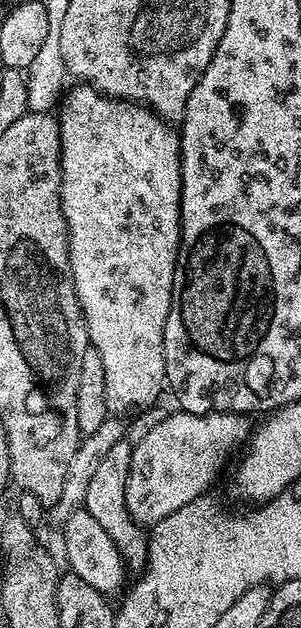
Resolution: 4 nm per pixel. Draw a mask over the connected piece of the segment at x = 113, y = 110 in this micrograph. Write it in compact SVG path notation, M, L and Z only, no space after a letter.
M75 84L75 87L73 87L73 88L72 88L72 90L71 90L71 87L70 87L70 89L68 89L68 90L67 90L67 91L66 91L66 93L64 93L64 95L63 95L63 97L62 97L62 99L61 99L61 101L60 101L60 103L59 103L59 105L58 105L58 107L57 107L57 121L58 121L58 123L59 123L59 171L60 171L60 172L61 172L61 192L60 192L60 193L59 193L59 206L60 206L60 208L62 208L62 210L63 210L63 216L64 216L64 218L65 218L65 224L66 224L66 225L67 225L67 233L66 233L66 236L67 236L67 263L68 263L68 264L69 264L69 265L71 265L71 283L72 283L72 284L73 284L73 288L74 288L74 289L75 289L75 295L76 295L76 296L77 296L77 300L78 300L78 301L79 301L79 307L80 307L80 308L81 308L81 312L82 312L82 313L83 313L83 315L84 315L84 316L85 316L85 324L86 324L86 325L87 325L87 341L88 341L88 343L89 343L89 346L90 346L90 349L93 349L93 350L95 350L95 351L97 351L97 352L98 352L98 354L100 354L100 355L101 355L101 364L102 364L102 365L103 365L103 366L104 366L104 367L105 367L105 397L106 397L106 398L107 398L107 408L108 408L108 411L111 411L111 412L119 412L119 411L115 411L115 410L135 410L135 409L137 409L137 408L138 408L138 406L151 406L151 405L153 405L153 404L154 404L154 402L155 402L155 401L157 401L157 400L158 400L158 398L159 398L159 393L161 393L161 392L162 392L162 390L165 390L165 383L166 383L166 380L167 380L167 373L166 373L166 372L165 372L165 356L164 356L164 355L163 355L163 329L164 329L164 328L165 328L165 320L166 320L166 319L167 319L167 317L168 317L168 316L169 316L169 312L170 312L170 311L171 311L171 297L172 297L172 296L173 296L173 276L174 276L174 275L175 275L175 266L176 266L176 265L177 265L177 264L178 264L178 263L179 263L179 243L180 243L180 241L181 241L181 231L180 231L180 229L179 229L179 205L180 205L180 204L181 204L181 162L182 162L182 152L181 152L181 150L180 150L180 135L179 135L179 134L178 134L178 133L177 133L177 130L176 130L176 127L175 127L175 126L174 126L174 125L171 125L171 124L168 124L168 123L167 123L167 122L166 122L166 121L164 121L164 119L162 119L162 118L160 118L160 117L159 117L159 115L158 115L158 114L156 114L156 113L155 113L155 111L154 111L154 110L152 110L152 109L150 109L150 108L148 108L148 107L146 107L146 106L144 106L144 105L142 105L142 104L136 104L136 103L133 103L133 102L124 102L124 101L122 101L122 100L120 100L120 99L118 99L118 98L116 98L116 97L114 97L114 96L108 96L108 95L107 95L107 94L106 94L106 93L103 93L103 92L100 92L100 91L98 91L98 90L96 90L96 89L95 89L95 87L93 87L93 86L88 86L88 85L86 85L86 84Z

